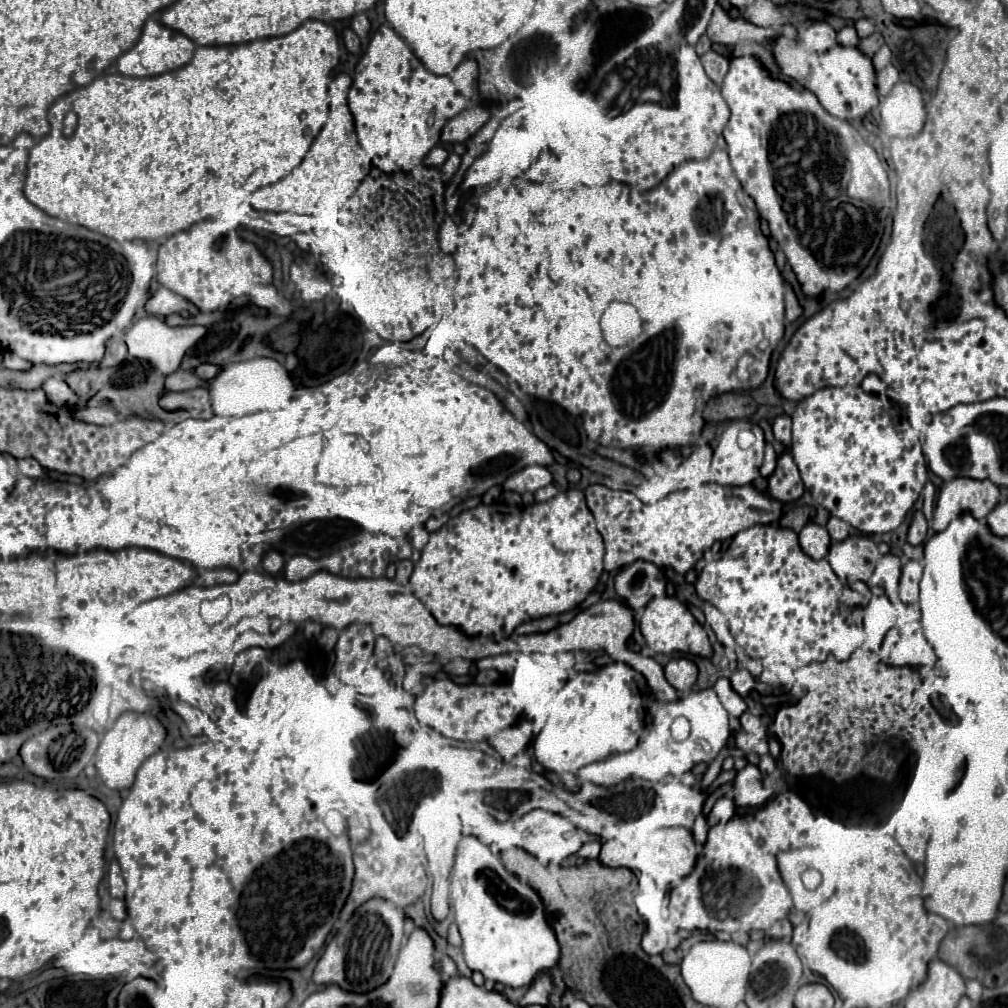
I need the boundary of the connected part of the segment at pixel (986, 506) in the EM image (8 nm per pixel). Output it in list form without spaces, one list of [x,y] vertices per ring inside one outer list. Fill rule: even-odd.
[[[966,477],[948,481],[938,495],[932,529],[940,533],[952,519],[964,513],[970,513],[974,519],[984,519],[998,501],[1000,489],[990,481],[974,481]]]

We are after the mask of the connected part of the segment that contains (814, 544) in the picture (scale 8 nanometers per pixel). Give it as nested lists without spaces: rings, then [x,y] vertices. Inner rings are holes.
[[[808,523],[802,531],[800,531],[800,547],[804,549],[804,553],[812,559],[822,559],[826,557],[828,549],[830,549],[830,537],[826,527],[820,527],[816,523]]]

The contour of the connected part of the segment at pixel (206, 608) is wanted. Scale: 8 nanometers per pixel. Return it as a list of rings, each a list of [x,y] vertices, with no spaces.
[[[220,595],[218,599],[204,599],[200,615],[208,625],[214,625],[220,623],[228,615],[228,611],[230,611],[230,599],[228,595]]]

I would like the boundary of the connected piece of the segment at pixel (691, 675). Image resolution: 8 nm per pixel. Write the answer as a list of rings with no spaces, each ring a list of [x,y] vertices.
[[[672,659],[664,667],[666,681],[676,689],[676,691],[686,691],[692,689],[698,677],[698,669],[690,659]]]

